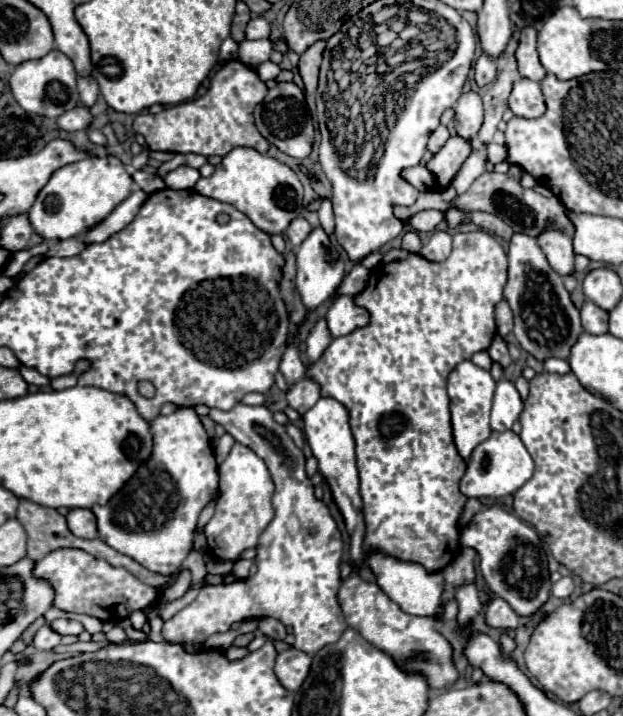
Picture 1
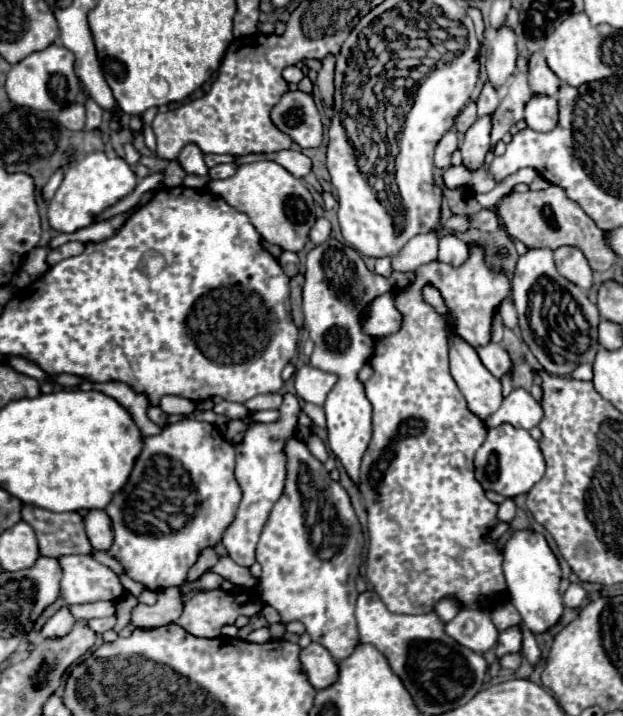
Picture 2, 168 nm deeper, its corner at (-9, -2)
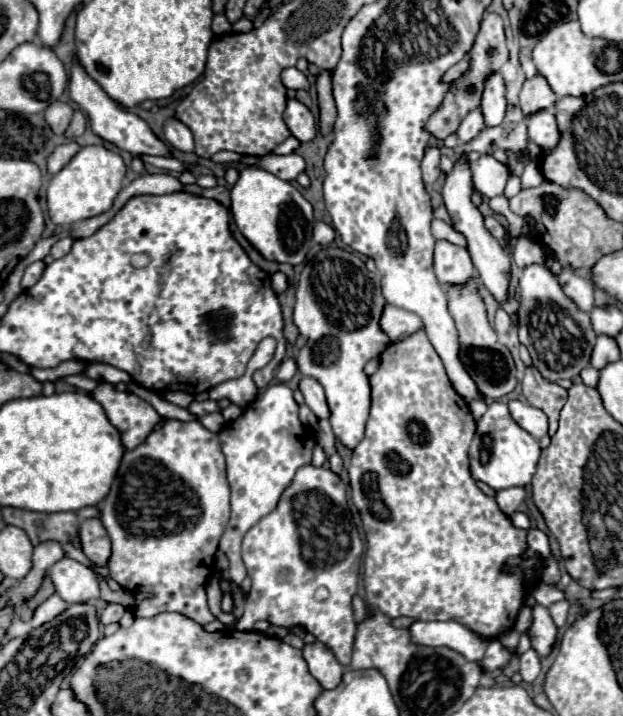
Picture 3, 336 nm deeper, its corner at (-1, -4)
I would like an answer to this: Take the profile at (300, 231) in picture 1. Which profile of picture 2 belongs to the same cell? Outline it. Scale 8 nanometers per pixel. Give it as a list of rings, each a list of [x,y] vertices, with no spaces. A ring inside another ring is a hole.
[[[318,219],[310,229],[310,241],[318,245],[318,243],[324,243],[328,237],[330,237],[330,223],[326,219]]]

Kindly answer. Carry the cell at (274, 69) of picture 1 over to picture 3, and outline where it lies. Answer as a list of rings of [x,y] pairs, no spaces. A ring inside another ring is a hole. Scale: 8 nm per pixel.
[[[288,67],[282,71],[282,83],[288,87],[288,89],[310,89],[310,83],[306,79],[306,75],[302,71],[298,71],[296,67]]]

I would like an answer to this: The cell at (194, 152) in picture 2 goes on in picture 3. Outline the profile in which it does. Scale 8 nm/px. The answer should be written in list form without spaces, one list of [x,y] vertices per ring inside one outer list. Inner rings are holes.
[[[168,117],[164,121],[164,135],[166,135],[166,141],[178,149],[178,151],[194,151],[194,141],[192,141],[192,133],[190,129],[176,117]]]

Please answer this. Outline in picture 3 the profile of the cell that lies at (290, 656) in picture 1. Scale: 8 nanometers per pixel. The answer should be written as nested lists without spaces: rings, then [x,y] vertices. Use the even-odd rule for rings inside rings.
[[[320,641],[312,645],[304,645],[304,659],[310,667],[310,673],[316,677],[316,681],[322,685],[322,689],[334,689],[342,675],[344,675],[344,665],[338,663],[336,655]]]

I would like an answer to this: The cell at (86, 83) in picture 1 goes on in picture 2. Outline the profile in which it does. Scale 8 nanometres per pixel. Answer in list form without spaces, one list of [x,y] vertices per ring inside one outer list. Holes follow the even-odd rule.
[[[88,99],[86,101],[86,129],[96,129],[102,123],[102,115],[104,115],[104,109],[96,101]]]

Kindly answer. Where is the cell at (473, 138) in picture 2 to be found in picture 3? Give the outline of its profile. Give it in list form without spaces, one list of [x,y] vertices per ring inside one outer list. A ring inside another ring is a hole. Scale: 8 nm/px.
[[[462,159],[462,161],[456,161],[452,173],[446,175],[446,183],[442,189],[444,205],[452,217],[452,227],[456,231],[460,231],[468,241],[468,253],[472,255],[472,263],[476,267],[478,277],[482,279],[486,289],[494,295],[494,299],[500,305],[504,305],[508,299],[508,285],[510,285],[510,255],[500,243],[496,243],[496,239],[492,239],[492,235],[488,235],[488,231],[484,227],[482,213],[470,201],[470,195],[472,195],[472,175],[468,171],[468,161]]]

